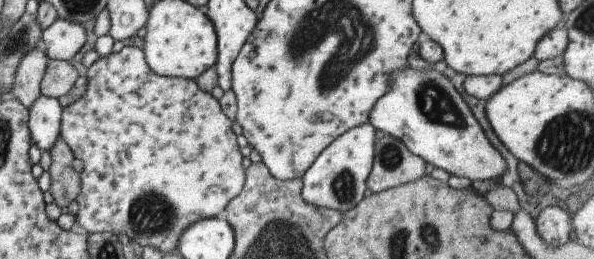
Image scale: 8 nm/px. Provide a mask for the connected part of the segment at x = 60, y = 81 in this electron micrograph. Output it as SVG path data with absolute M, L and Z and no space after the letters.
M49 59L40 84L41 94L58 100L73 88L77 73L77 69L69 61Z

